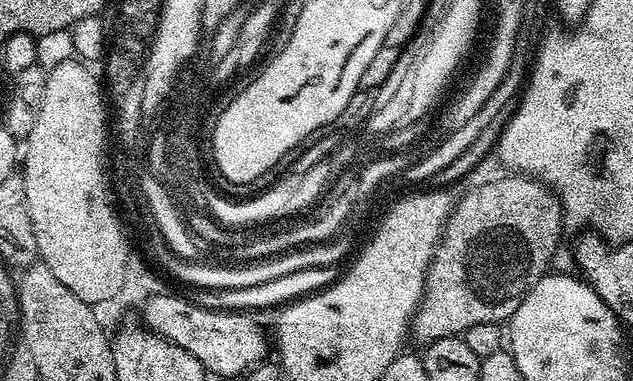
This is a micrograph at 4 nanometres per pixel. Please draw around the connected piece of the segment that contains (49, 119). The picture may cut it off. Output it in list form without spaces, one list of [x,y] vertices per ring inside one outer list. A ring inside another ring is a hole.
[[[71,60],[64,64],[56,64],[56,68],[49,70],[46,76],[46,87],[44,88],[44,100],[40,100],[40,116],[36,116],[36,124],[32,124],[32,132],[24,139],[24,153],[20,158],[20,173],[24,180],[24,196],[28,204],[28,216],[32,216],[32,232],[36,232],[36,248],[38,257],[47,266],[52,268],[56,280],[64,284],[71,292],[76,292],[80,300],[91,304],[98,302],[114,302],[117,299],[124,285],[125,264],[131,256],[131,247],[126,247],[126,234],[123,223],[117,222],[111,218],[110,210],[107,210],[106,198],[103,198],[102,178],[99,177],[99,143],[101,141],[102,128],[108,124],[108,106],[102,103],[102,94],[104,95],[104,86],[93,74],[91,67],[81,60]]]

